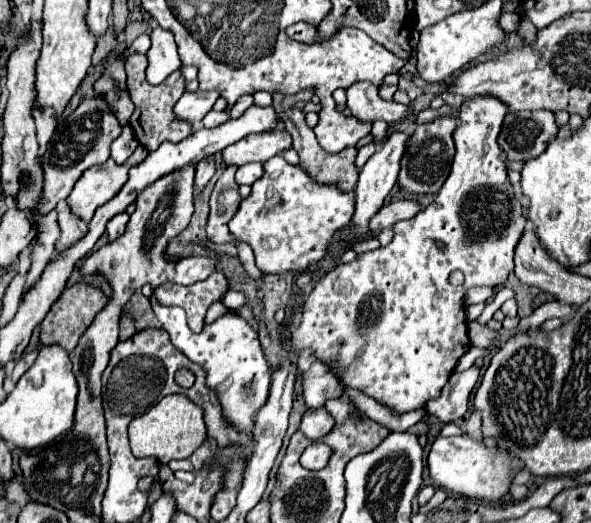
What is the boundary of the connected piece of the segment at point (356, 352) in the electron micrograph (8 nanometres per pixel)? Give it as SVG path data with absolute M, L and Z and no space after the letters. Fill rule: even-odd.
M471 97L471 99L465 99L465 103L461 105L459 109L459 117L457 117L457 129L453 133L453 139L455 139L455 147L457 147L457 153L455 153L455 159L453 159L453 167L451 167L451 173L447 177L447 181L443 183L441 191L435 195L435 201L421 209L415 217L411 219L405 219L405 221L399 221L393 225L393 241L385 247L379 247L375 251L367 251L367 253L361 253L357 255L355 261L351 263L341 263L341 265L335 265L327 275L323 275L315 285L313 289L305 295L305 301L303 301L303 313L301 313L301 323L299 327L291 333L291 353L295 355L301 355L303 351L309 351L315 359L327 363L329 367L333 367L335 375L339 377L339 381L347 387L347 389L357 389L357 391L363 391L365 395L373 397L377 403L383 403L385 407L389 407L391 411L395 413L409 413L409 411L415 411L415 409L425 409L427 401L431 399L437 399L443 391L443 387L449 383L455 367L457 367L457 361L461 355L465 355L469 351L469 335L467 335L467 317L465 317L465 293L467 289L471 287L477 287L477 285L487 285L487 287L497 287L497 285L503 285L509 277L509 273L513 271L513 251L515 251L515 245L519 241L519 233L523 233L523 227L525 227L525 211L523 211L523 205L515 199L513 195L513 187L507 185L507 169L505 169L505 163L501 161L499 153L499 143L497 143L497 137L499 137L499 131L501 131L501 125L503 125L503 119L507 115L507 107L503 103L499 103L497 99L493 97ZM435 241L443 241L445 243L445 249L437 249L435 247ZM451 271L463 271L465 275L465 283L461 287L453 287L449 283L449 273Z

